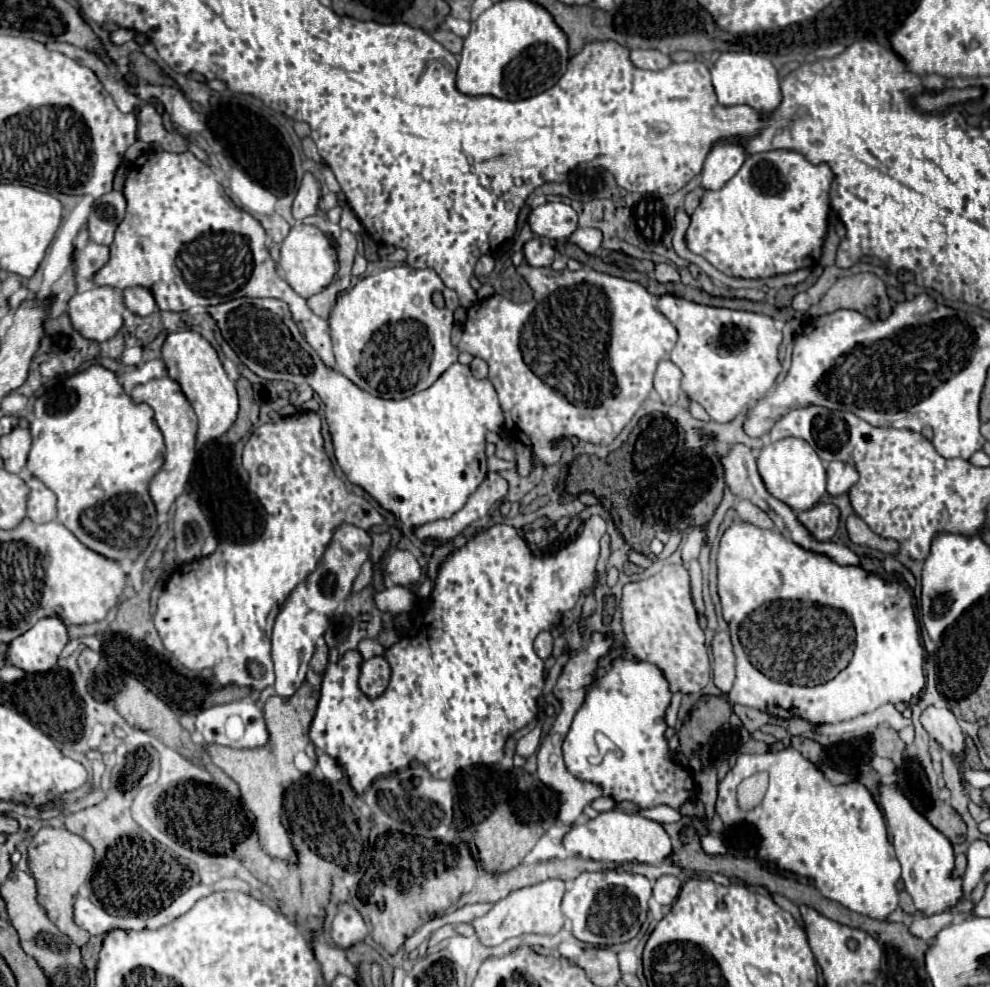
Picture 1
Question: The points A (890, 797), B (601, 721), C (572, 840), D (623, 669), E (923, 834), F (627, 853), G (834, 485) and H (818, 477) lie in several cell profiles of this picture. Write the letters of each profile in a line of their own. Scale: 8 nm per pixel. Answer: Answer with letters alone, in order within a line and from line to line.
A E
B D
C F
G
H

